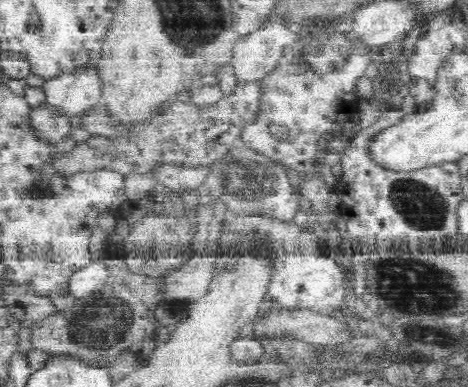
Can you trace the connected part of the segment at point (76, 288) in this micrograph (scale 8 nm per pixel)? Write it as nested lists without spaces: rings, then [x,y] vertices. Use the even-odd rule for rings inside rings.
[[[91,260],[87,265],[73,271],[68,281],[68,291],[76,299],[90,296],[105,285],[109,274],[108,265],[101,261]]]

